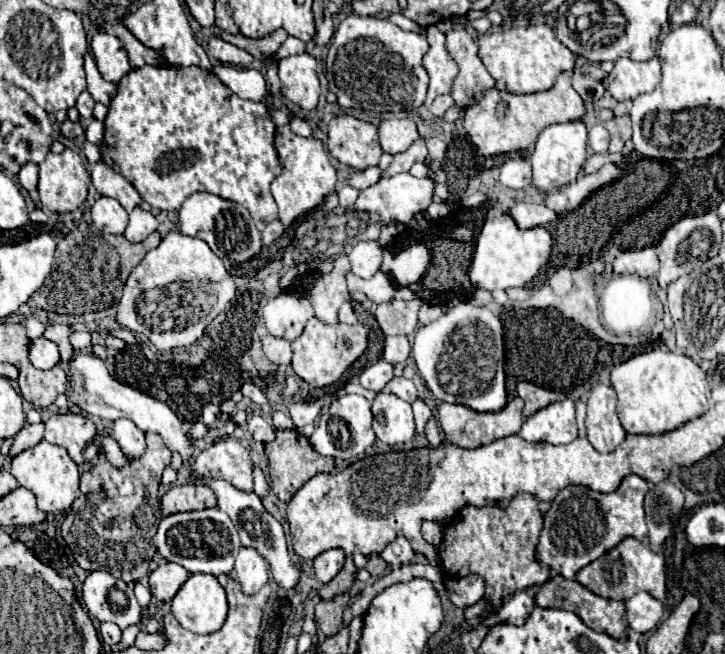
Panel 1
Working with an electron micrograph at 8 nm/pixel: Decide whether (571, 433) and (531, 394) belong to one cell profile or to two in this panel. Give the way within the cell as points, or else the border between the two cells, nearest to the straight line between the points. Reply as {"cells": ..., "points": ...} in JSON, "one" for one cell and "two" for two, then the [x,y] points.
{"cells":"two","points":[[525,417],[531,417],[536,411],[552,403],[563,401],[566,398]]}

